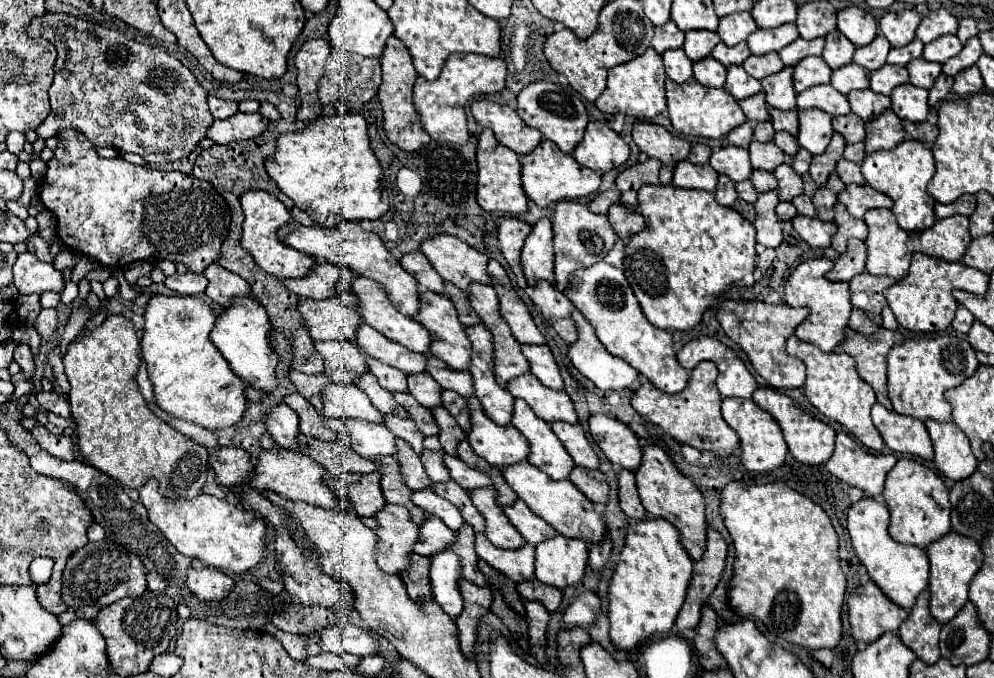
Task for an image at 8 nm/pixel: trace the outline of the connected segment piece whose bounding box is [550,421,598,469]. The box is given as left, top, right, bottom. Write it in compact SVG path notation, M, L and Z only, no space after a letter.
M554 421L554 423L550 423L550 427L556 433L556 437L562 441L562 445L566 447L566 451L570 453L570 457L574 459L576 465L598 469L598 457L596 457L594 449L590 447L590 443L578 423L572 425L572 423L564 423L564 421Z

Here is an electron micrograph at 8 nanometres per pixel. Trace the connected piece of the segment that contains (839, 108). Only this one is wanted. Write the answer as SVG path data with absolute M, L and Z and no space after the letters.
M832 85L810 87L810 89L802 91L802 93L798 93L796 99L798 99L798 107L800 107L800 109L816 107L816 109L822 109L822 111L830 113L832 117L850 113L848 99L846 99L842 93L838 93Z

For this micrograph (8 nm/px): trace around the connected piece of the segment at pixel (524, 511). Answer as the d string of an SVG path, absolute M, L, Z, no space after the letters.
M520 499L514 501L512 505L502 507L502 511L510 519L510 523L516 527L516 531L532 545L542 543L542 541L556 535L556 531L546 521L542 521L538 515L534 515L528 509L528 505L524 501L520 501Z

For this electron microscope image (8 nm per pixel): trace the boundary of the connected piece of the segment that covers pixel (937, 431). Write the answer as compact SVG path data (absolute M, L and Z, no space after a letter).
M928 419L924 425L934 443L934 465L938 467L938 471L952 481L970 477L978 461L972 455L970 443L964 433L952 421L940 423Z

